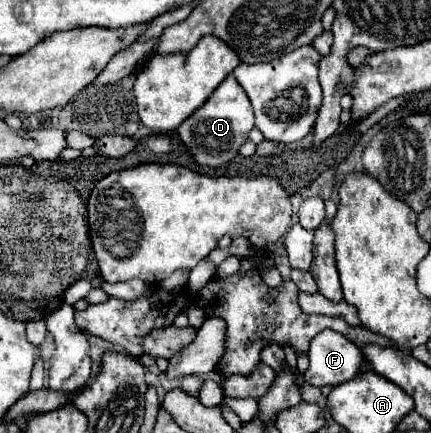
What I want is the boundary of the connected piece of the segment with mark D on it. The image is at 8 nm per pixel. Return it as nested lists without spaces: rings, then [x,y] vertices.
[[[229,74],[215,88],[209,100],[197,112],[193,112],[193,116],[189,116],[189,120],[185,120],[181,128],[177,128],[177,132],[181,142],[187,146],[189,152],[193,152],[195,160],[201,166],[219,168],[235,158],[241,144],[247,140],[251,128],[253,128],[253,110],[249,108],[249,98],[245,96],[241,84],[237,84],[237,80],[233,80],[233,76]]]

